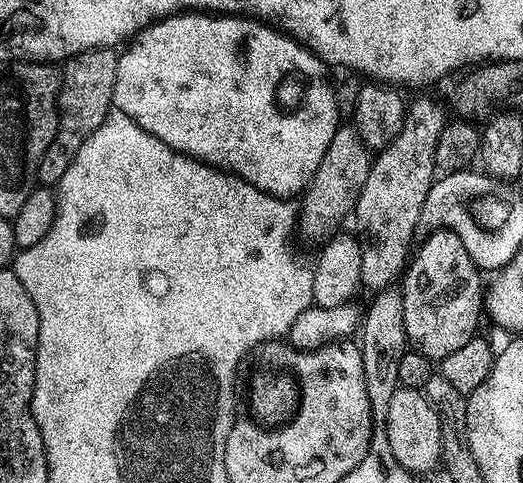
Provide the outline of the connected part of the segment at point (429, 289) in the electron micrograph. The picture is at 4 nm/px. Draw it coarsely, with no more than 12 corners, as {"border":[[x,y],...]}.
{"border":[[433,232],[401,279],[405,333],[442,361],[476,338],[485,283]]}

